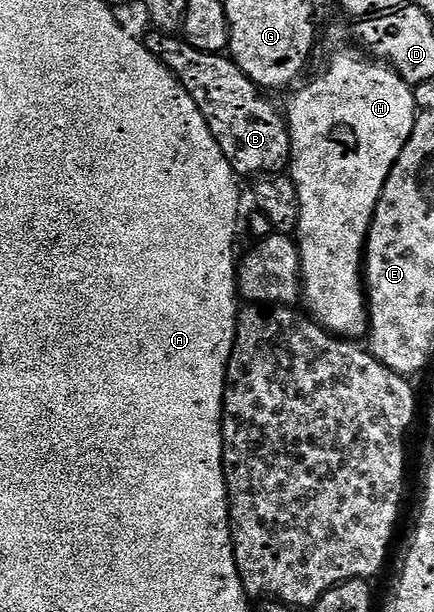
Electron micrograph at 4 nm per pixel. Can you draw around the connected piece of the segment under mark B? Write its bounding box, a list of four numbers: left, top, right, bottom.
[145,29,291,177]

